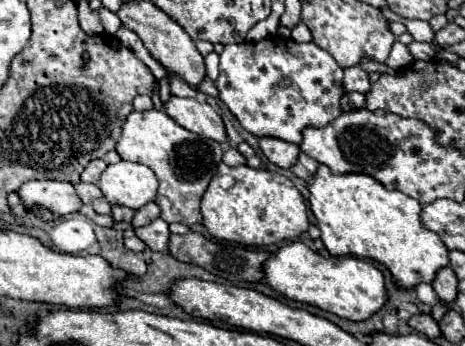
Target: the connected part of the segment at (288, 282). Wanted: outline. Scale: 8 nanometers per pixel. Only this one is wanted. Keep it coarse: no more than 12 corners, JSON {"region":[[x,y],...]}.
{"region":[[302,241],[264,263],[286,299],[350,321],[384,307],[384,275]]}

